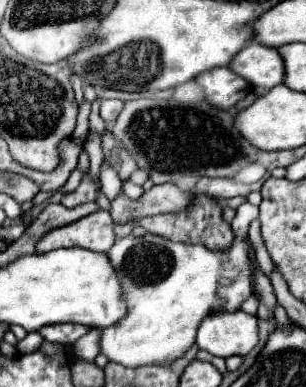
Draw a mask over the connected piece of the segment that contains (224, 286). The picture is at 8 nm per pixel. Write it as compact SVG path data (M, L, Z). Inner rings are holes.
M249 201L237 207L231 223L235 243L229 251L209 251L201 245L175 243L159 235L123 237L107 257L121 279L127 315L111 327L99 331L99 353L123 367L169 363L181 357L193 343L201 319L213 311L235 311L239 301L253 293L253 263L247 245L247 227L257 219L259 207Z

